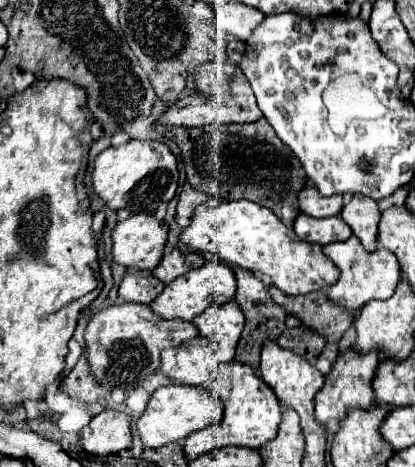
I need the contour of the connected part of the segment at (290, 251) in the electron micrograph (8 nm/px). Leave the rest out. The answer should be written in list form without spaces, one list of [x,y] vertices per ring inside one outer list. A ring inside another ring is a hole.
[[[249,200],[221,202],[217,206],[205,202],[197,206],[191,224],[181,232],[181,242],[191,250],[213,252],[225,264],[261,272],[269,276],[273,286],[285,294],[307,294],[323,290],[339,278],[339,268],[321,252],[319,244],[299,240],[293,228],[287,228],[269,208]]]

